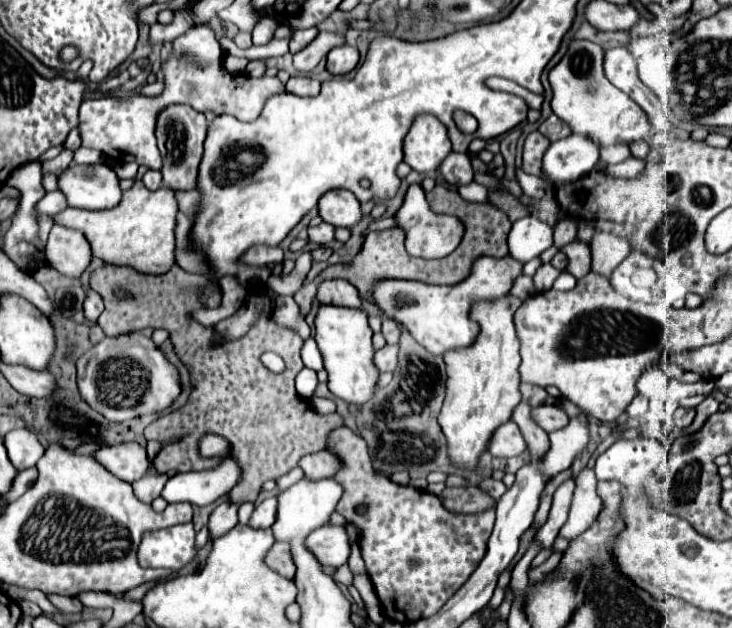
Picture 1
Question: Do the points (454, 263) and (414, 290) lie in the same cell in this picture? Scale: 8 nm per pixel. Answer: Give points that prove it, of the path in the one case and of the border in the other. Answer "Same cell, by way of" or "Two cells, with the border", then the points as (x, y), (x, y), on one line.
Two cells, with the border (390, 278), (423, 281), (430, 285), (452, 286), (467, 279), (472, 272), (474, 263), (481, 258)

